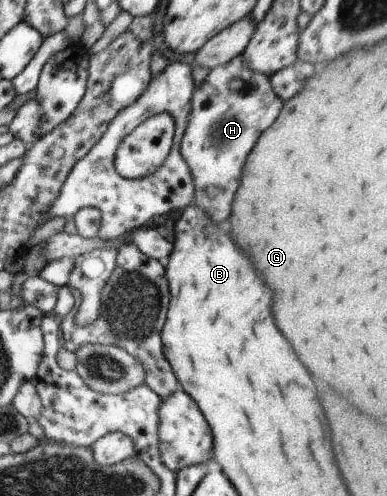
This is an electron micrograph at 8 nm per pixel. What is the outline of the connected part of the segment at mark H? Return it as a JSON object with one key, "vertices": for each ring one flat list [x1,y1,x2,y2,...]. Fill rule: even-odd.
{"vertices":[[240,55,223,67,210,70,201,87,192,92,186,128,180,139,180,154,195,187,193,201,205,211,211,223,219,225,229,217,245,157,261,133,275,121,282,105,282,99,271,89,269,78,253,71]]}

